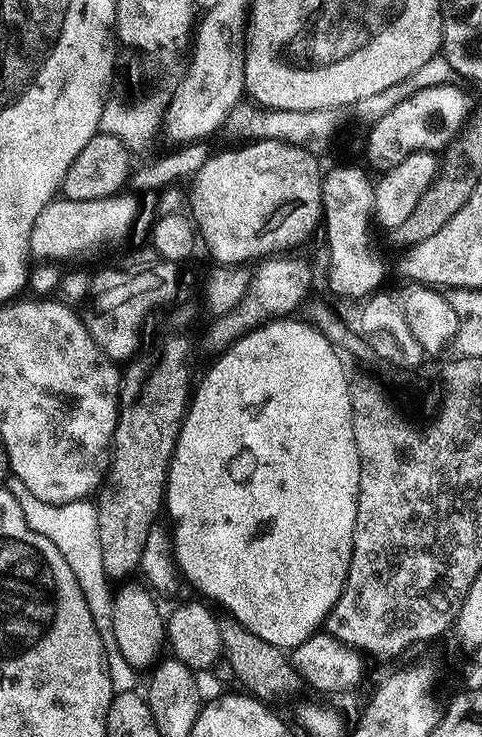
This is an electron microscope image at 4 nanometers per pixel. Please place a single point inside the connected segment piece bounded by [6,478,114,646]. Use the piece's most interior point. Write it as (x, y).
(73, 527)

